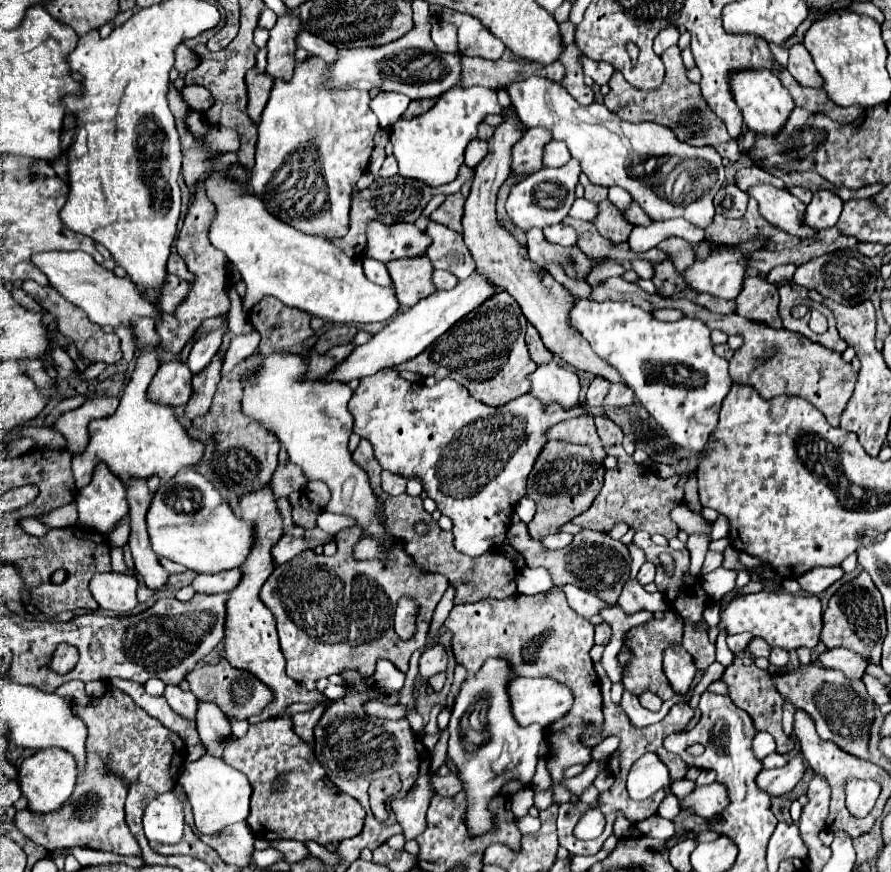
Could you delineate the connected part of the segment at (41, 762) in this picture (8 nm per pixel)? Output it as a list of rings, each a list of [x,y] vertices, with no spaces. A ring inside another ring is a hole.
[[[47,748],[35,752],[31,758],[23,760],[17,772],[19,788],[21,794],[27,798],[27,810],[35,814],[51,814],[57,812],[59,808],[65,806],[65,802],[71,798],[75,780],[77,780],[77,768],[75,768],[75,758],[67,754],[67,750],[59,748]]]

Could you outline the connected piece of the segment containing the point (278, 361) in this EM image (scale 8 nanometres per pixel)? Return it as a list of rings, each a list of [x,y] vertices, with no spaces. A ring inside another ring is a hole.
[[[255,352],[261,362],[257,368],[241,376],[243,382],[243,400],[241,412],[273,432],[279,438],[279,444],[285,446],[291,464],[303,470],[307,482],[323,482],[331,492],[331,500],[325,506],[327,512],[351,516],[355,526],[363,530],[359,542],[353,546],[355,560],[389,560],[391,550],[403,550],[401,542],[393,542],[393,536],[385,528],[383,502],[373,494],[369,486],[367,472],[357,466],[347,448],[349,434],[353,430],[353,416],[347,410],[347,402],[353,392],[347,384],[331,382],[309,382],[303,378],[307,372],[307,354],[293,352],[273,352],[263,354]]]

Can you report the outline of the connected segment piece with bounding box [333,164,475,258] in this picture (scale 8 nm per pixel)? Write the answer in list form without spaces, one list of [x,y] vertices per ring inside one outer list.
[[[467,164],[461,166],[459,170],[459,176],[449,182],[449,184],[443,184],[439,188],[433,188],[433,186],[427,186],[427,184],[421,184],[417,190],[415,190],[415,196],[407,196],[407,178],[403,176],[393,176],[393,178],[379,178],[375,180],[369,188],[365,188],[363,192],[359,192],[353,202],[351,202],[351,228],[347,232],[345,238],[339,238],[339,240],[333,240],[333,244],[337,244],[347,256],[355,256],[355,258],[361,258],[363,256],[363,246],[365,246],[365,238],[363,238],[363,232],[365,232],[365,224],[371,222],[371,220],[379,220],[383,224],[393,224],[393,222],[415,222],[415,218],[421,214],[421,210],[427,206],[427,202],[435,196],[435,194],[453,194],[453,192],[459,192],[459,188],[469,182],[473,178],[473,168],[469,168]]]

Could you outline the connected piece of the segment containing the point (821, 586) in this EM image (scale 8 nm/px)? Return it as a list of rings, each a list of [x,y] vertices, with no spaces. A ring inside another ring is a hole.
[[[815,568],[809,574],[805,574],[803,578],[799,578],[797,582],[801,584],[801,588],[807,594],[821,594],[831,584],[835,584],[837,580],[841,580],[843,574],[845,574],[843,568]]]

